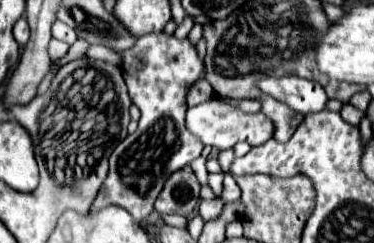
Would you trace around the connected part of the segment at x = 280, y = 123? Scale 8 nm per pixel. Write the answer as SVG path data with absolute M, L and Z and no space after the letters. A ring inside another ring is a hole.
M259 95L261 101L261 111L273 119L275 125L275 139L277 141L287 141L295 133L295 129L301 125L303 115L297 111L291 111L289 107L283 107L281 103L275 103L275 99L267 95Z

